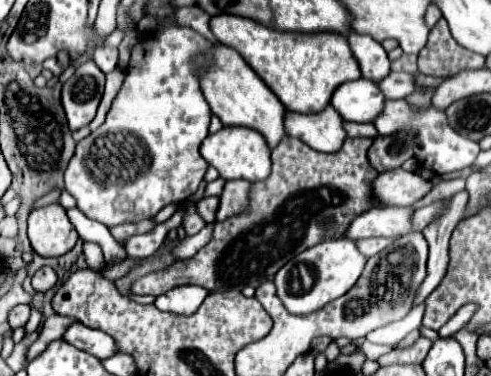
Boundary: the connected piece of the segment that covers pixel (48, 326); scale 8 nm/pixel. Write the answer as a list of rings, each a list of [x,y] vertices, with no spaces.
[[[48,316],[44,320],[44,326],[42,326],[42,332],[40,332],[40,338],[28,348],[28,360],[34,360],[34,356],[38,356],[38,352],[42,352],[52,340],[58,340],[62,338],[62,332],[66,332],[66,328],[70,324],[74,324],[78,320],[74,320],[72,316]]]

